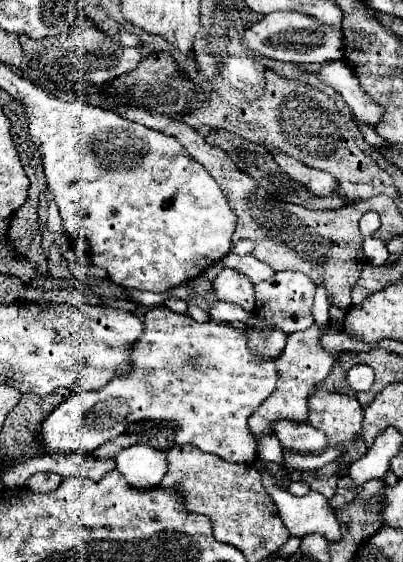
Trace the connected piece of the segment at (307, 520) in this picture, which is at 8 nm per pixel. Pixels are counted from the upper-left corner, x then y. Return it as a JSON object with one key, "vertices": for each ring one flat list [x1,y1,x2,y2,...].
{"vertices":[[260,470,264,486,278,508,278,514,292,536,306,536,318,532,328,538,328,542,340,540,340,528,334,512,328,508,328,500,318,492,308,492,306,496,294,496,280,488,276,478,268,470]]}

